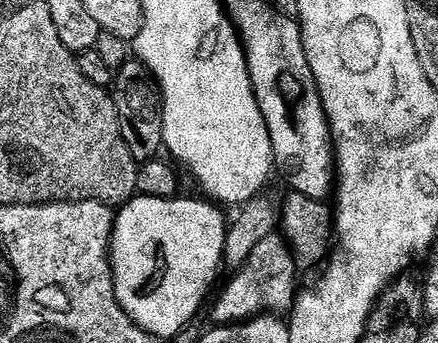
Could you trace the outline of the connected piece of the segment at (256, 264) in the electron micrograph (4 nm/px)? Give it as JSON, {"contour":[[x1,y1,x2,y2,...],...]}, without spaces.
{"contour":[[279,233,262,240,262,244,257,244,254,252,250,252,246,264,242,264,242,268,235,271,231,275,232,279,225,284,224,291,212,308,213,323,231,326,246,322,249,318,255,318,265,312,280,316,291,311,298,293,296,266,298,267,296,255]]}

